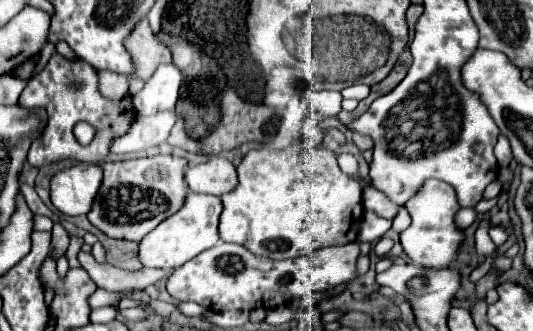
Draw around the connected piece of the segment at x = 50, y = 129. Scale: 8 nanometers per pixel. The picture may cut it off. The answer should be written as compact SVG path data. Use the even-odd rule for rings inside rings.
M57 52L51 56L51 60L45 64L45 68L29 80L29 84L25 86L25 90L19 96L19 104L23 104L23 108L27 108L27 110L45 108L45 112L47 112L47 124L45 124L41 136L35 140L35 144L31 144L29 154L27 154L27 162L35 168L41 168L45 164L51 164L51 162L57 162L63 158L77 158L77 160L89 162L91 154L93 154L93 162L99 162L109 154L109 142L117 134L123 134L129 128L129 124L133 122L133 106L131 106L129 98L123 98L119 102L103 98L97 90L95 68L91 68L91 64L87 64L83 60L65 60ZM81 120L85 120L97 128L97 136L93 140L93 150L87 146L85 148L79 146L73 136L73 126Z

